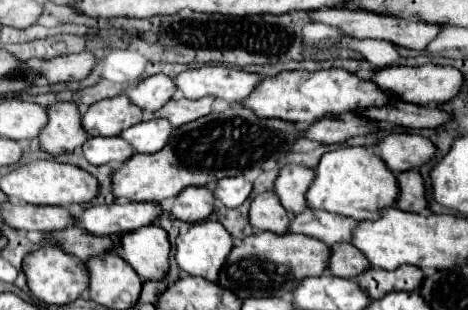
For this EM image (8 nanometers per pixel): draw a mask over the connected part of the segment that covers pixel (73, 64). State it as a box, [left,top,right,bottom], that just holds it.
[41,52,97,82]

